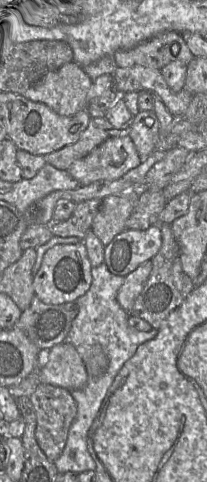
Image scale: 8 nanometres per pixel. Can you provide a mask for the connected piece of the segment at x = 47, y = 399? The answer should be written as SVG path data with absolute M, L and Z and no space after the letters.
M44 383L31 389L29 397L36 413L36 441L47 458L55 462L76 417L76 401L68 389Z

